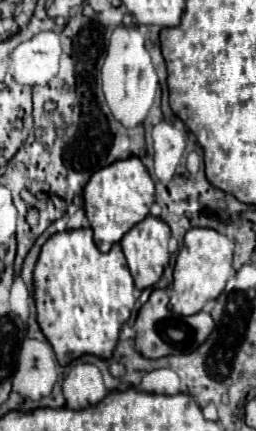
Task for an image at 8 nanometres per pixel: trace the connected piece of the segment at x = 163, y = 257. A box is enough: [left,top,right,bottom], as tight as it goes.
[121,215,171,289]

